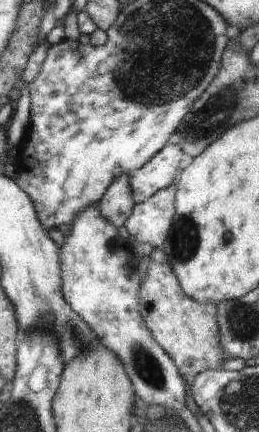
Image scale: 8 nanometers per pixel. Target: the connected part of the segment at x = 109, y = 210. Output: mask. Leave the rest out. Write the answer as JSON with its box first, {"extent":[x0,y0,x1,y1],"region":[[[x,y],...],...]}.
{"extent":[99,175,135,229],"region":[[[120,175],[99,200],[99,213],[117,229],[124,226],[132,212],[135,202],[132,198],[128,175]]]}

